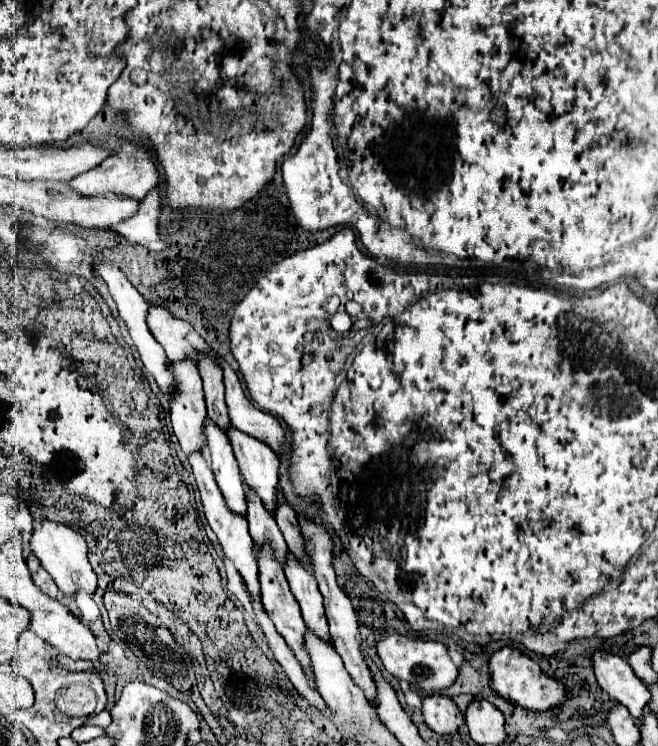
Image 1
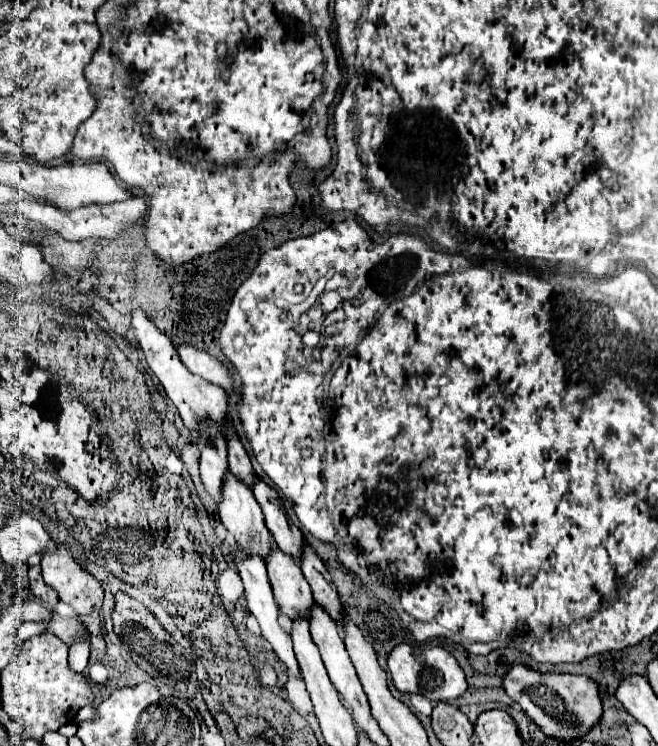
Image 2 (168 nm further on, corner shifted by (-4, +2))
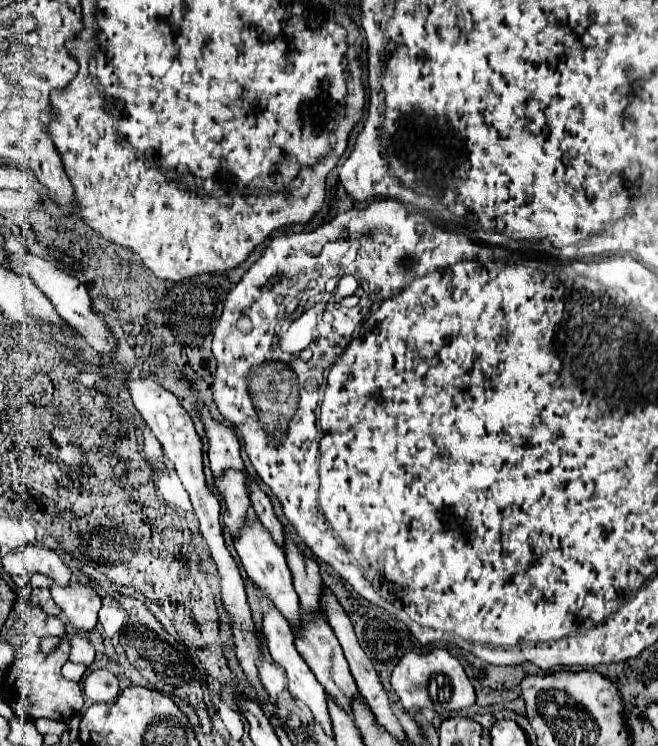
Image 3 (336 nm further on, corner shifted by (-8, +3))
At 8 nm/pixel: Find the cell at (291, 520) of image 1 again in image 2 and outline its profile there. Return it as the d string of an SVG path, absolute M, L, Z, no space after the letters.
M305 541L303 545L303 553L301 553L301 561L299 561L301 569L303 569L303 575L307 579L307 583L311 585L311 591L313 591L313 599L323 605L323 609L341 625L341 613L343 613L343 607L341 607L341 601L339 601L339 595L337 595L337 589L331 581L331 575L325 567L325 563L317 557L315 549Z

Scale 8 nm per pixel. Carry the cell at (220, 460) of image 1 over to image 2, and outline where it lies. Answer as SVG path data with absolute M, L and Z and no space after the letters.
M231 471L225 473L223 477L223 485L221 485L221 501L219 501L219 517L223 521L223 525L233 533L235 541L253 555L259 557L267 557L269 549L271 549L271 535L269 529L265 527L265 519L261 513L259 503L253 497L251 487L247 487L247 483L241 483L241 479L237 479Z

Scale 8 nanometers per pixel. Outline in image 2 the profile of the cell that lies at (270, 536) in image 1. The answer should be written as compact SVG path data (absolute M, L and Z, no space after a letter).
M271 547L269 555L265 557L269 581L275 593L275 601L287 617L309 617L309 609L313 605L311 587L305 581L299 563L285 555L279 547Z

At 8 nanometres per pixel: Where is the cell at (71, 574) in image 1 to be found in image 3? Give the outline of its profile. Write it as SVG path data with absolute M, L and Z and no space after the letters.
M73 584L69 590L61 586L51 586L55 604L63 610L67 622L79 632L91 632L97 624L97 612L101 608L101 598L91 586Z

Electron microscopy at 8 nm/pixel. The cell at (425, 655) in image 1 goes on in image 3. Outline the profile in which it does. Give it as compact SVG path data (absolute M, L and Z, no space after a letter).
M433 650L429 654L415 654L407 652L401 662L395 666L391 674L391 686L397 692L403 708L409 710L421 710L431 708L439 712L439 716L445 720L451 716L451 712L469 708L475 704L475 688L469 682L461 662L451 656L447 650Z

